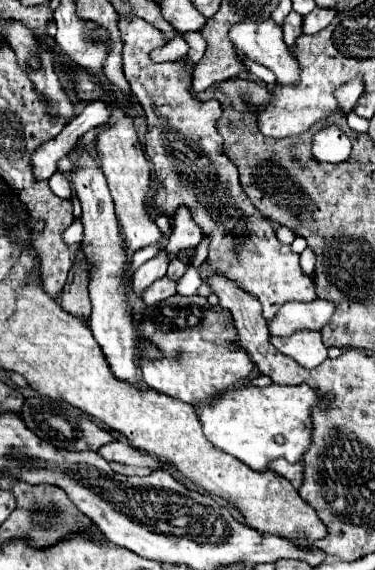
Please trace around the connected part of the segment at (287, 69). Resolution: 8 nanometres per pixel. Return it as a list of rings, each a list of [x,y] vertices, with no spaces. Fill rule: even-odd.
[[[249,17],[247,19],[241,19],[239,23],[231,25],[229,39],[233,41],[235,47],[243,49],[249,59],[253,59],[259,65],[265,65],[267,69],[271,69],[277,75],[277,83],[281,83],[281,85],[293,85],[293,83],[297,83],[299,65],[293,59],[293,55],[289,53],[287,45],[283,43],[281,27],[271,17],[269,19],[249,19]]]

